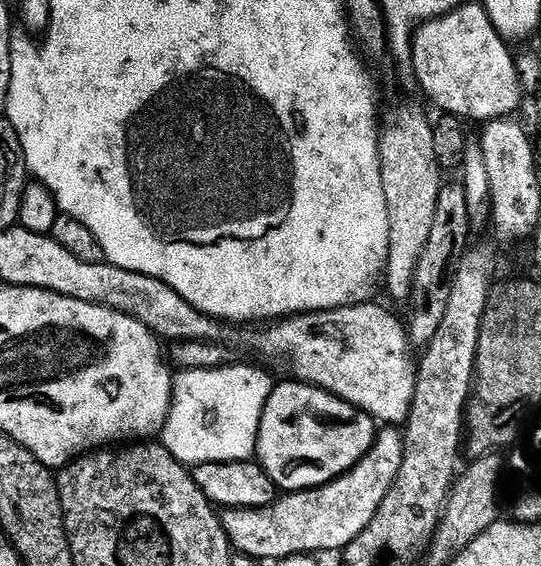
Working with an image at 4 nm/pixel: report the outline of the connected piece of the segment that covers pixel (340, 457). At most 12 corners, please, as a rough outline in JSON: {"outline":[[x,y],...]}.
{"outline":[[274,384],[255,457],[281,491],[343,476],[374,419],[325,429],[309,384]]}

